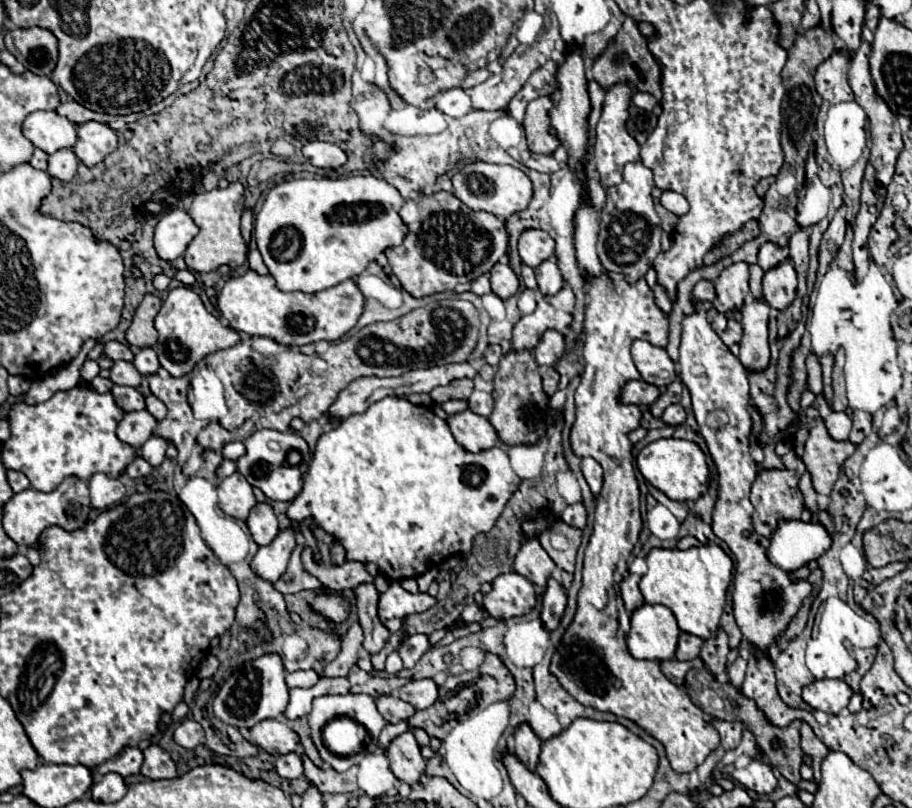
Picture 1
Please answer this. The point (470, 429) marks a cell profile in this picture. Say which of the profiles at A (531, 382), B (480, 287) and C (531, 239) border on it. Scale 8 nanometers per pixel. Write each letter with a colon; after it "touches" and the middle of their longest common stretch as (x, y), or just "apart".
A: touches (494, 428)
B: apart
C: apart

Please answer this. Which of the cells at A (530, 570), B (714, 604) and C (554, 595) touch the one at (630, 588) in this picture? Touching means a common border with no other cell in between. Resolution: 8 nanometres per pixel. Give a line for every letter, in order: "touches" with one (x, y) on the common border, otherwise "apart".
A: apart
B: touches (640, 589)
C: apart

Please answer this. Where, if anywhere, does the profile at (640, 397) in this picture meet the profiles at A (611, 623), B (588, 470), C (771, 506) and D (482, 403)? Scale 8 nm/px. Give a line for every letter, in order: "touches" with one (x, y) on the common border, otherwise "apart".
A: touches (620, 392)
B: apart
C: apart
D: apart

